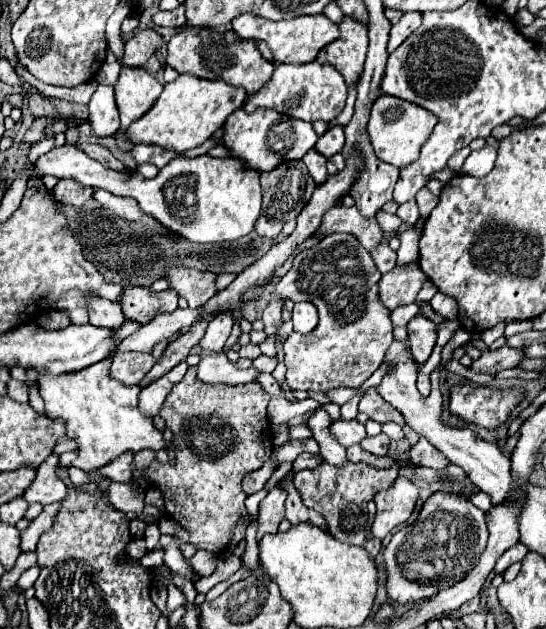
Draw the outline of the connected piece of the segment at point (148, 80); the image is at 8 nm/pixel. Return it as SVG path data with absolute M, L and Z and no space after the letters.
M123 66L121 76L115 84L115 100L121 114L121 130L125 130L133 120L141 118L157 100L163 86L155 76L143 68Z

